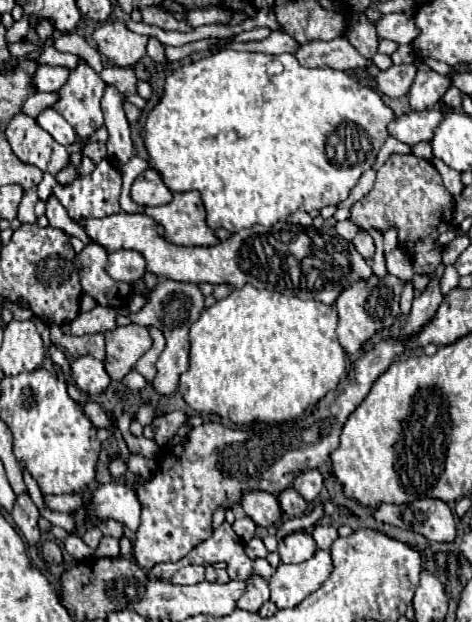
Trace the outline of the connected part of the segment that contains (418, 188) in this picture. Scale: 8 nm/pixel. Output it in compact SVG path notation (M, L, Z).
M391 155L381 169L377 169L375 187L351 207L349 221L355 223L361 229L377 229L387 231L391 227L397 227L397 239L399 247L411 255L413 271L415 273L431 273L441 263L441 249L437 249L437 237L453 227L453 195L443 187L441 175L433 167L431 161L415 157L415 155Z

